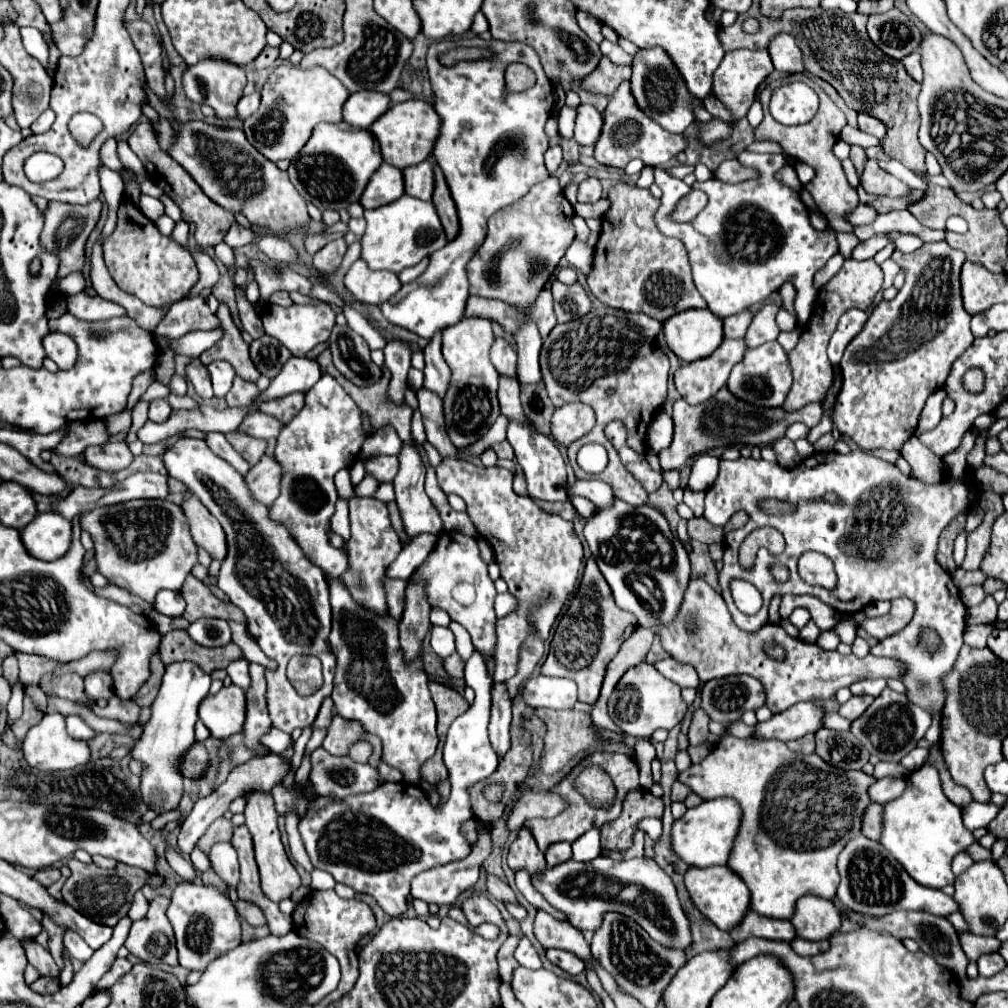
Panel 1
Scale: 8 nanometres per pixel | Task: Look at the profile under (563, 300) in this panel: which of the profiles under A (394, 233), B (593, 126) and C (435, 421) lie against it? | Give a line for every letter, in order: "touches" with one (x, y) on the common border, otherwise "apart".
A: apart
B: apart
C: apart

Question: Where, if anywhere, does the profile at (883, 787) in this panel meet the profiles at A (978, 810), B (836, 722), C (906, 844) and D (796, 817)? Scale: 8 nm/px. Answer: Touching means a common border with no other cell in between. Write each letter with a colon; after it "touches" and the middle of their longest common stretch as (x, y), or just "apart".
A: apart
B: apart
C: touches (897, 796)
D: touches (867, 790)

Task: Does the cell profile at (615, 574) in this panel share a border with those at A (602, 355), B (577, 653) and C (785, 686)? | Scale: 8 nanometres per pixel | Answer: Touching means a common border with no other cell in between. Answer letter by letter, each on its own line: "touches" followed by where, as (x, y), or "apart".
A: touches (628, 503)
B: touches (612, 593)
C: touches (678, 609)

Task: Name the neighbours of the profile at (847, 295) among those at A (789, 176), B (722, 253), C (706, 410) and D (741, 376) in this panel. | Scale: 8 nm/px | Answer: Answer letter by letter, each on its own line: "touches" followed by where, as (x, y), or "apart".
A: apart
B: touches (812, 310)
C: touches (799, 408)
D: touches (791, 379)

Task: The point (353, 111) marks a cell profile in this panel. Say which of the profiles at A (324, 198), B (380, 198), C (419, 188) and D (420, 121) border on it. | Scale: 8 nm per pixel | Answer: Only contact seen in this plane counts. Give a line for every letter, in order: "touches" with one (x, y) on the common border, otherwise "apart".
A: touches (354, 126)
B: apart
C: apart
D: touches (379, 116)

